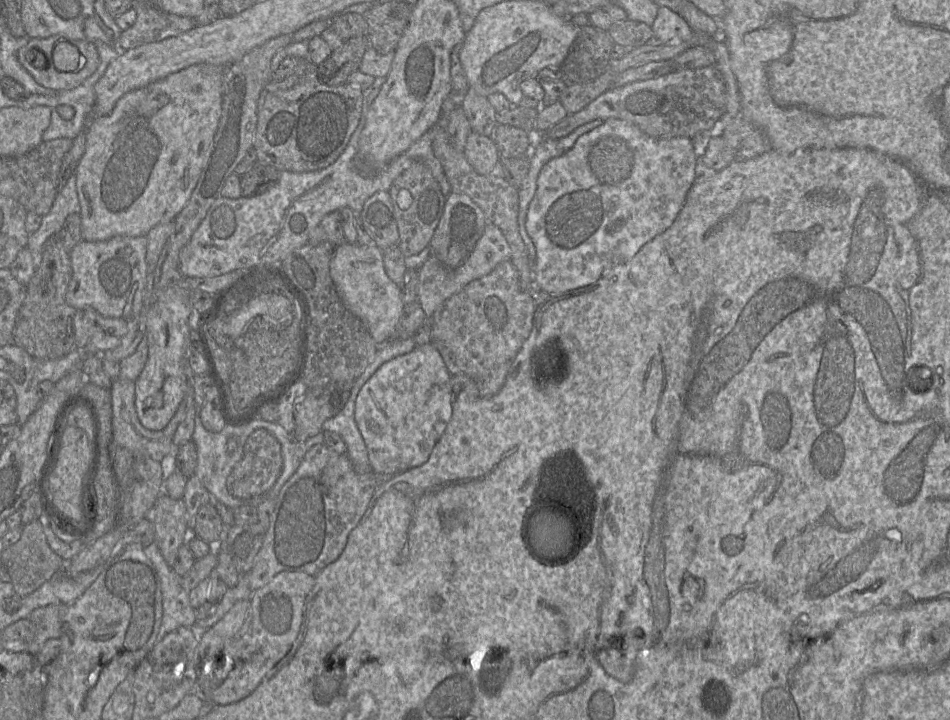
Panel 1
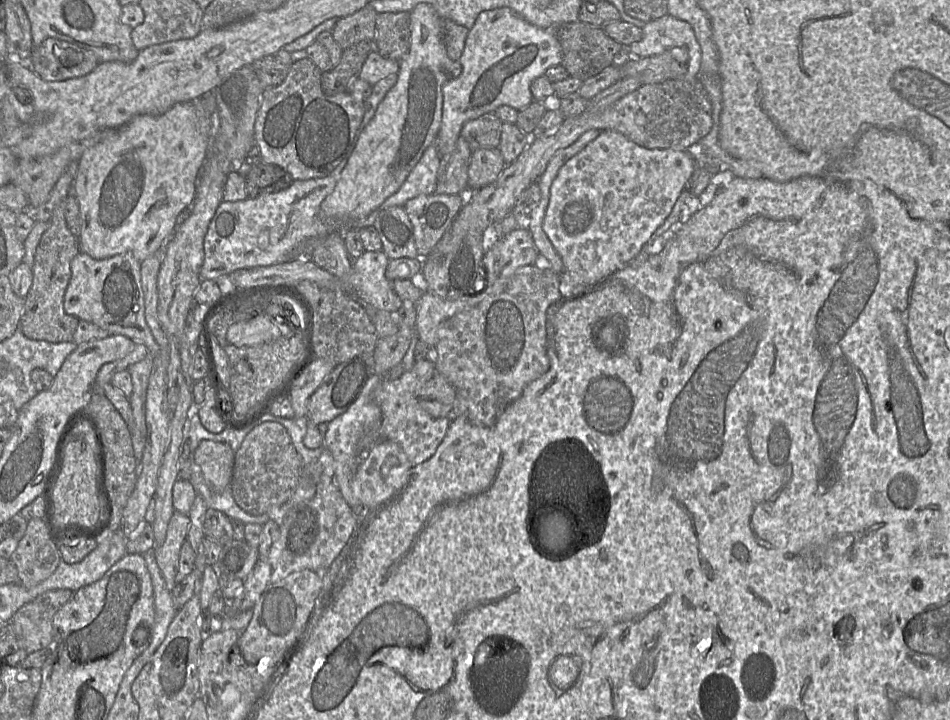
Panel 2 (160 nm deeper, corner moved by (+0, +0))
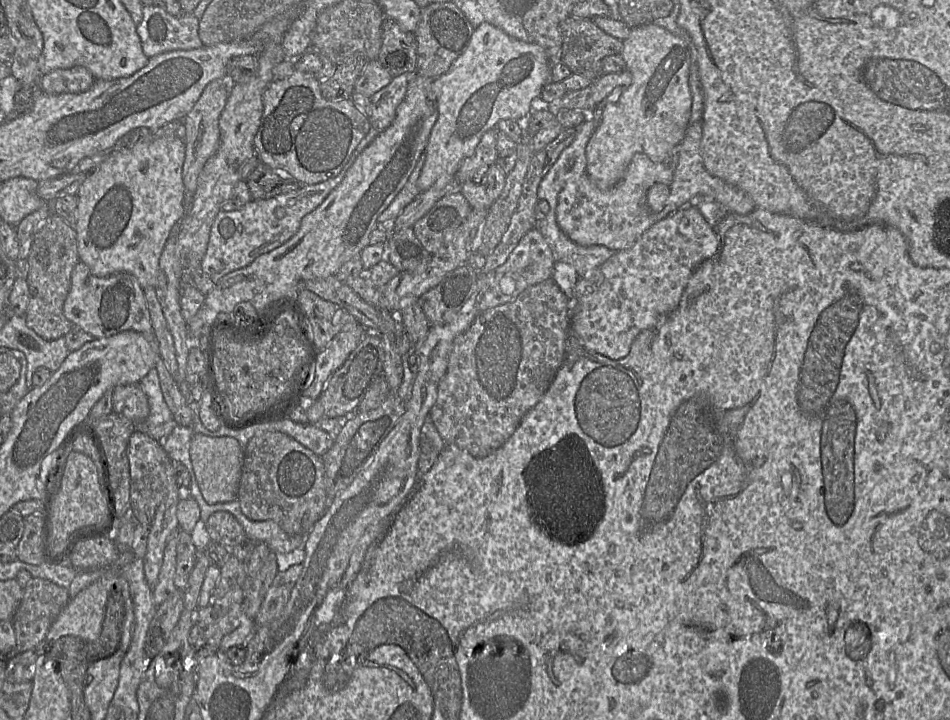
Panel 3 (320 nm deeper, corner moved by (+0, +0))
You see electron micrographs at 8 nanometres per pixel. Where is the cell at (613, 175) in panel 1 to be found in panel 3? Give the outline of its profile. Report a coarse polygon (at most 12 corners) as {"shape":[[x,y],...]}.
{"shape":[[637,153],[602,190],[585,173],[558,194],[556,221],[582,246],[630,248],[656,223],[647,204],[674,171]]}

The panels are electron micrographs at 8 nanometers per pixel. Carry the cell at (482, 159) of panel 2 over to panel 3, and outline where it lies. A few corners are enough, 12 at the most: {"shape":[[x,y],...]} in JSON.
{"shape":[[495,162],[480,183],[459,191],[471,209],[488,210],[500,196],[506,175]]}

